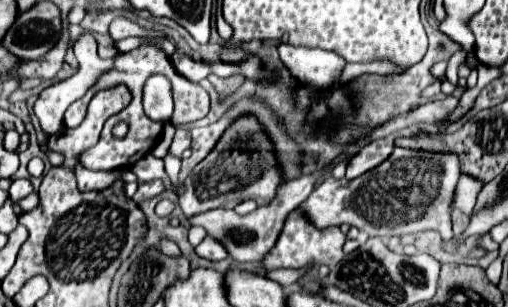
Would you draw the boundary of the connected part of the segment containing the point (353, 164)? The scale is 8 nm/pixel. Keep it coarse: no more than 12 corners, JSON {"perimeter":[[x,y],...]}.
{"perimeter":[[395,142],[367,144],[347,166],[353,180],[385,162]]}

